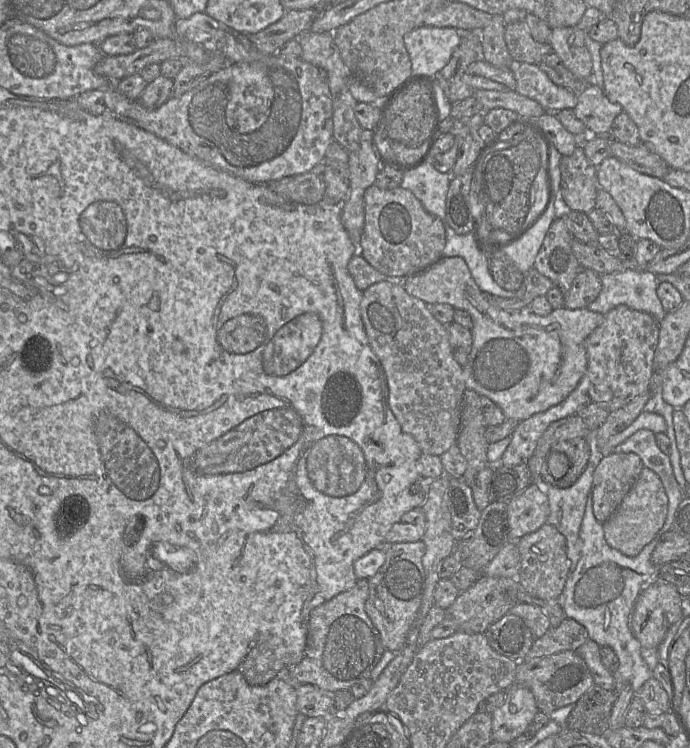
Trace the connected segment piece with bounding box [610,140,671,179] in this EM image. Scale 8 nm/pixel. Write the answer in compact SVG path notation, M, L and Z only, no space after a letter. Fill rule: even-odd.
M617 140L610 143L610 154L634 170L662 179L669 171L669 165L645 145L630 146Z

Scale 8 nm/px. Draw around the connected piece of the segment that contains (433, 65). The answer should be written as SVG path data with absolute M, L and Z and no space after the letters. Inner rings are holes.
M423 25L406 33L404 44L411 60L412 80L432 83L460 44L462 32L453 27Z

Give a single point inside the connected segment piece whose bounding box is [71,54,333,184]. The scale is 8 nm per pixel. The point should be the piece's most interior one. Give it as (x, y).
(261, 121)

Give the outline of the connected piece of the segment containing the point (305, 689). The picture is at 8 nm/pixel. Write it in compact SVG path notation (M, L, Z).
M297 684L297 712L307 717L332 716L328 714L328 709L333 702L334 694L312 684Z

